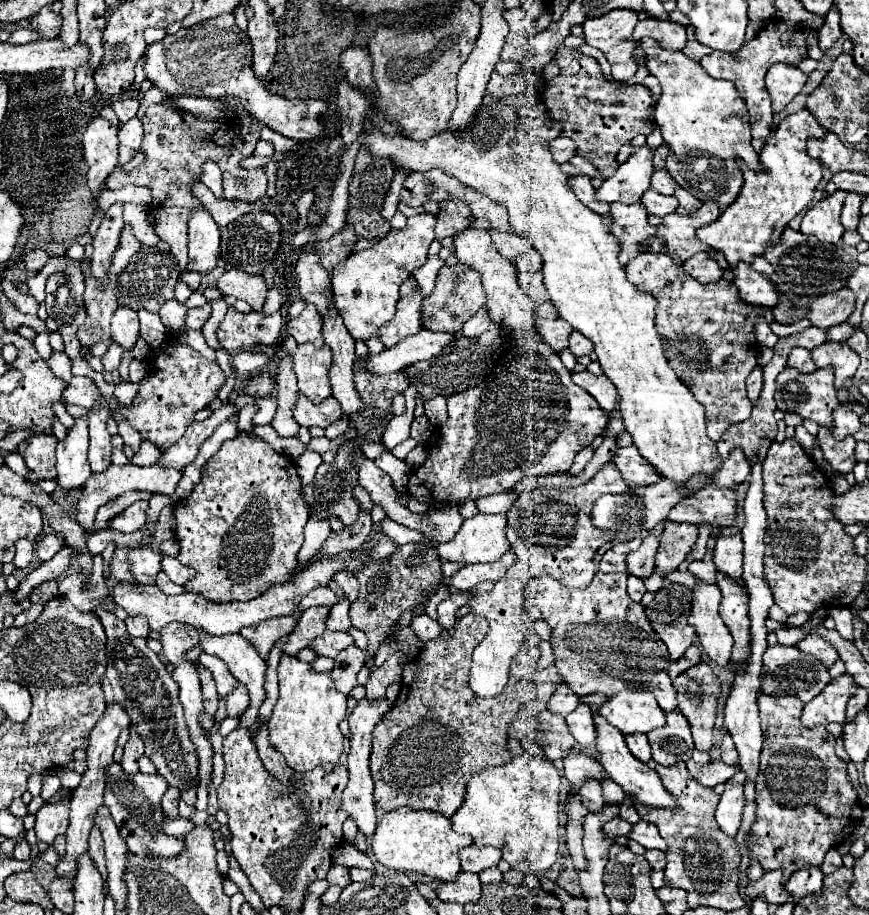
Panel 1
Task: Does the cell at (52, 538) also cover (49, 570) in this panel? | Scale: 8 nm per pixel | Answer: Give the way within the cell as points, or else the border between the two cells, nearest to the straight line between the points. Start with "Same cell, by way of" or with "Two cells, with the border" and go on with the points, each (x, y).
Two cells, with the border (40, 563), (45, 563), (45, 561), (49, 561), (49, 559), (52, 559), (61, 549), (63, 549), (63, 547), (66, 544)

